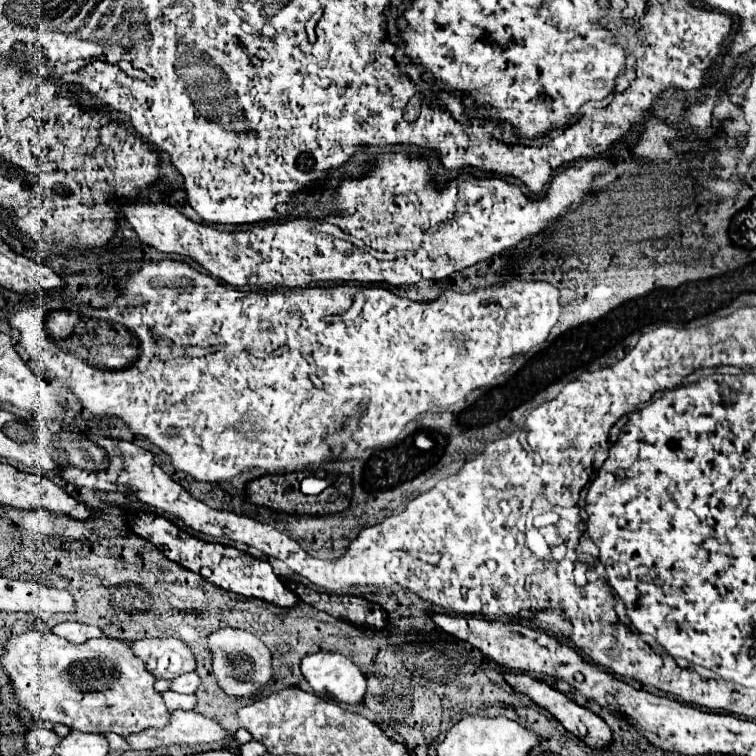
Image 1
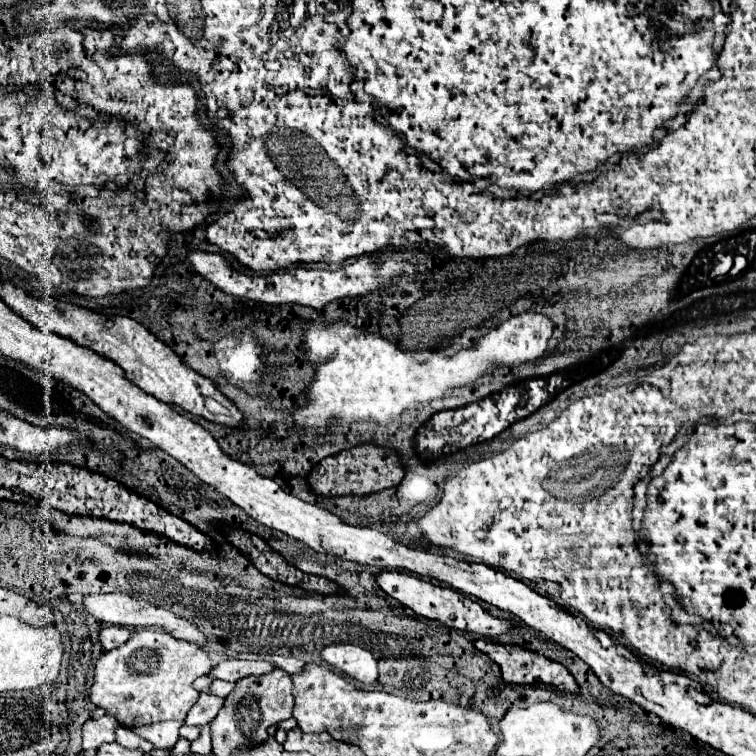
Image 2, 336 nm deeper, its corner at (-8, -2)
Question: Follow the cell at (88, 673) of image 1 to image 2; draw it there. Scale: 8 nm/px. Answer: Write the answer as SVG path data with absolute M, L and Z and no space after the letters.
M142 629L136 631L124 647L100 655L90 701L104 707L106 713L114 715L126 729L170 719L184 721L198 699L198 691L192 687L192 681L210 671L210 657L194 643L178 641L164 631Z

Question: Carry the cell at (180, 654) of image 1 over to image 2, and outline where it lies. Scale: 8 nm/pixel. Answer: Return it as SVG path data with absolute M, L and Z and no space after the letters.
M226 659L222 661L218 667L212 669L210 677L214 679L222 679L222 681L230 681L236 683L244 677L250 675L266 675L270 671L274 671L276 665L268 663L268 661L240 661L240 659Z

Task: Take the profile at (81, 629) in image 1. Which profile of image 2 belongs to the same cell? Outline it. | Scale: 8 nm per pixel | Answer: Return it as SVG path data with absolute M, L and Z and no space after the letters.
M110 625L110 627L106 627L106 629L100 631L100 643L102 643L102 647L104 647L106 651L124 645L130 637L132 637L132 631L130 631L128 627Z

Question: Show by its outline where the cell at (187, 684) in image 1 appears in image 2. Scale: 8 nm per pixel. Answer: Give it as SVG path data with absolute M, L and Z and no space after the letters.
M216 679L210 687L210 693L216 697L228 697L232 691L234 691L234 685L228 681L220 681L220 679Z

